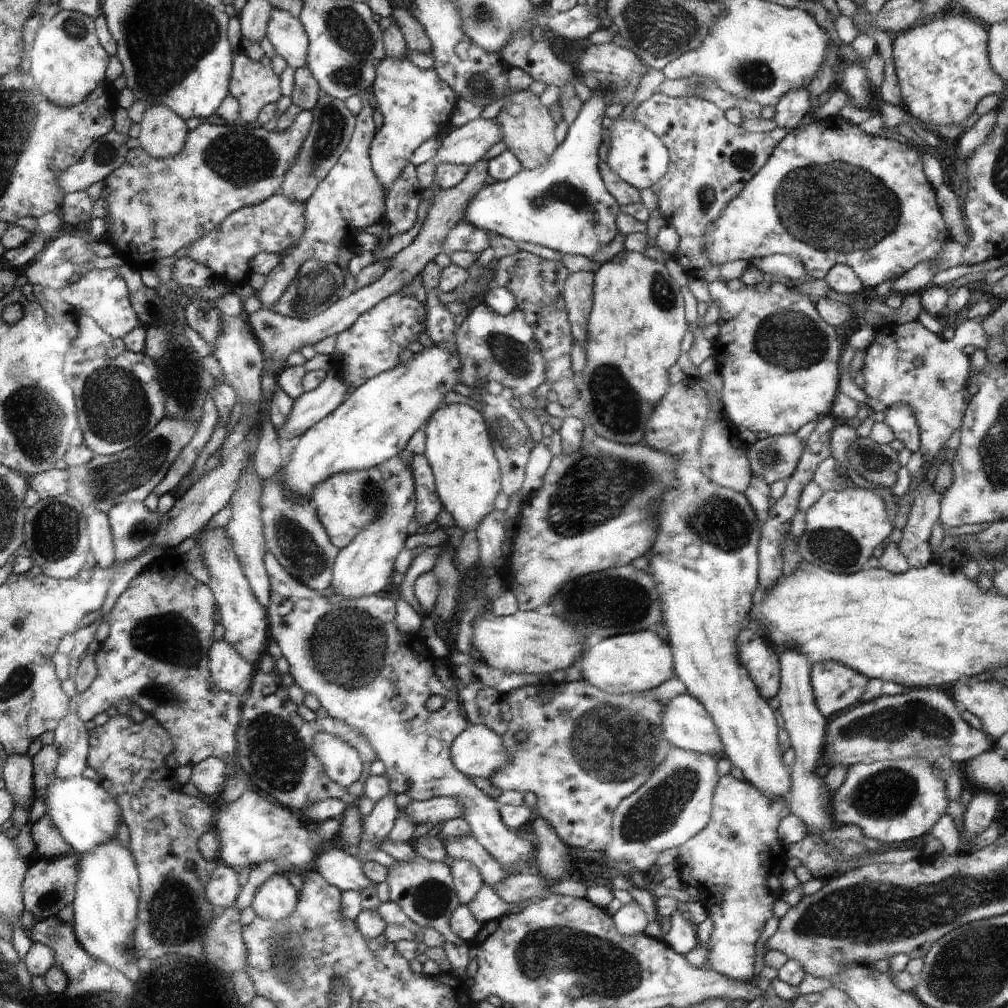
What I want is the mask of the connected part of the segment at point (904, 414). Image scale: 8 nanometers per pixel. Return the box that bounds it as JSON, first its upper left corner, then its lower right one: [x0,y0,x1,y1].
[885,403,921,453]

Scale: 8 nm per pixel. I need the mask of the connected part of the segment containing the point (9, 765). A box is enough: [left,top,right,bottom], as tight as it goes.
[3,754,36,806]

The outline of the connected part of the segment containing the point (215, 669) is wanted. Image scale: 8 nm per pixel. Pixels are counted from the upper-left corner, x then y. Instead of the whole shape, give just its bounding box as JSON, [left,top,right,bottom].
[209,639,253,698]

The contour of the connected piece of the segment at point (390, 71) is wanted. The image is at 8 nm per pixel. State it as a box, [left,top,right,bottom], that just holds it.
[369,56,458,190]

